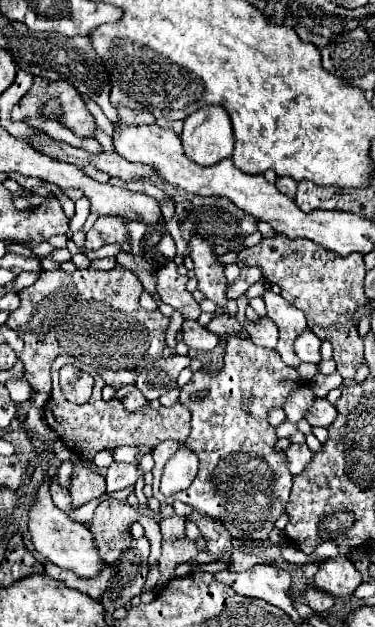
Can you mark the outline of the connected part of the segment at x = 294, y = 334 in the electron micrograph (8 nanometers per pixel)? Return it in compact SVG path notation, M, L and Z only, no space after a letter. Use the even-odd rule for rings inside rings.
M266 290L266 294L262 298L268 308L268 318L280 330L280 340L278 340L276 350L280 352L284 364L298 366L300 358L296 358L292 346L294 346L294 340L308 328L306 316L298 308L288 304L280 294L274 294L272 290Z

